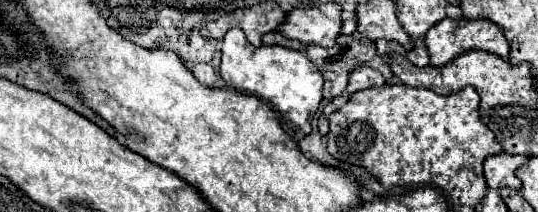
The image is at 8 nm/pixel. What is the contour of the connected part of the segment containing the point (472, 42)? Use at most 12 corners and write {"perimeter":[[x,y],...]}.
{"perimeter":[[446,17],[426,33],[430,63],[470,49],[508,59],[502,29],[486,19]]}

